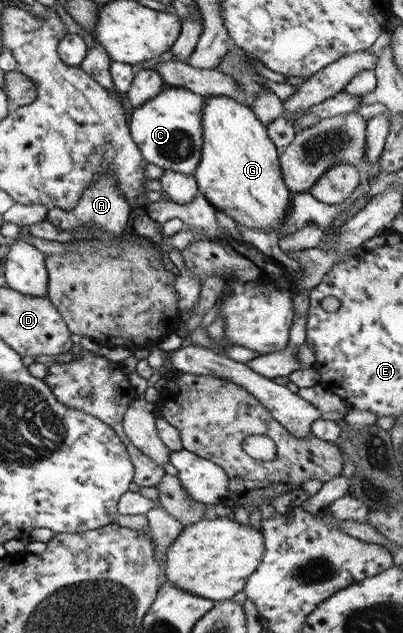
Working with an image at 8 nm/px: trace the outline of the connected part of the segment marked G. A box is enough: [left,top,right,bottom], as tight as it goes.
[193,96,291,232]

